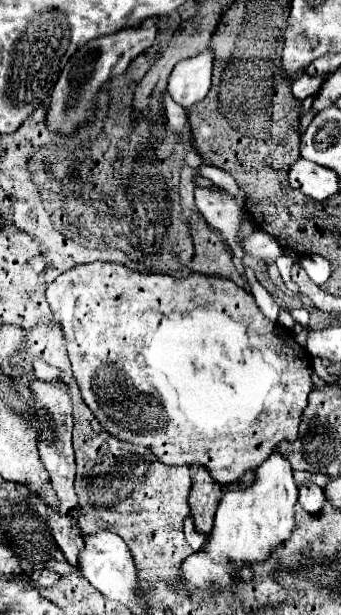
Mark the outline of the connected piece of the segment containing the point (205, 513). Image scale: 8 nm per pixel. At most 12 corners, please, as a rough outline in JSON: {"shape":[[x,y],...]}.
{"shape":[[195,469],[189,507],[199,533],[211,531],[215,509],[233,485],[215,485]]}

